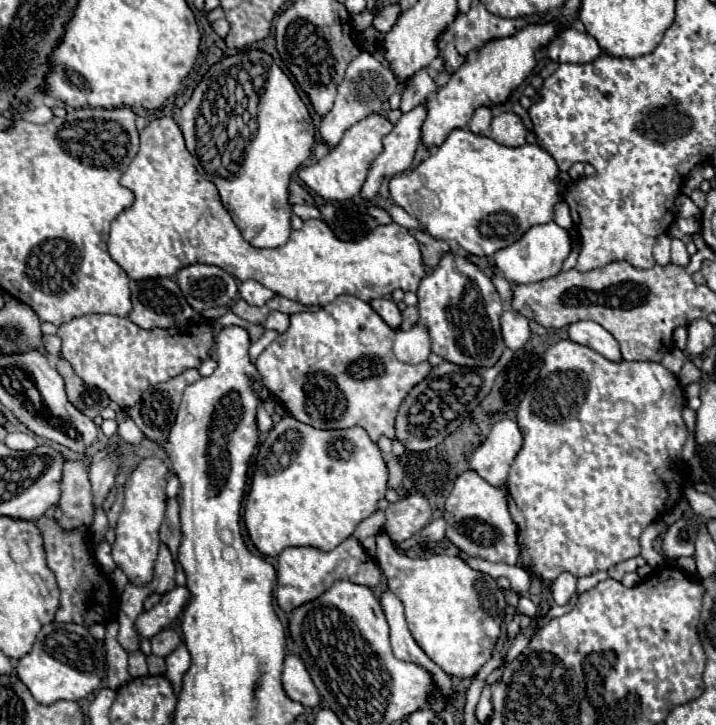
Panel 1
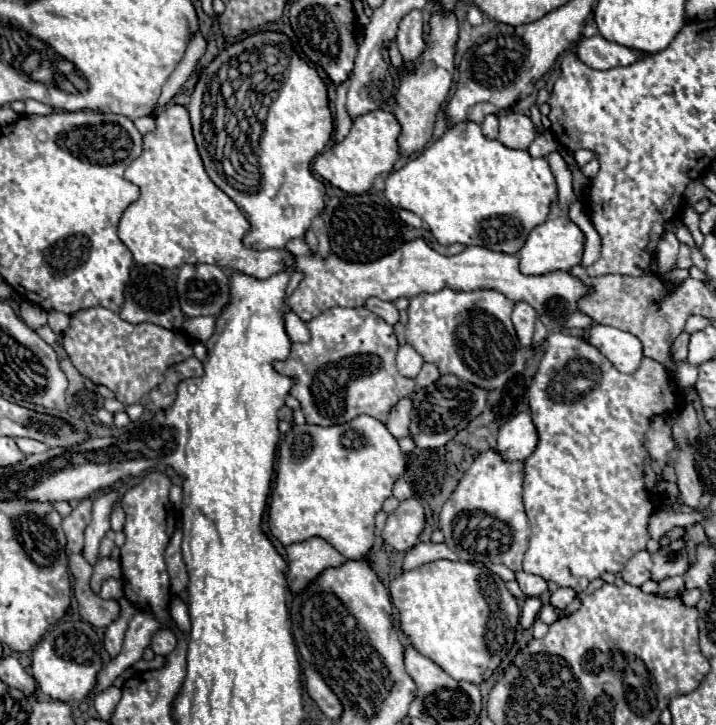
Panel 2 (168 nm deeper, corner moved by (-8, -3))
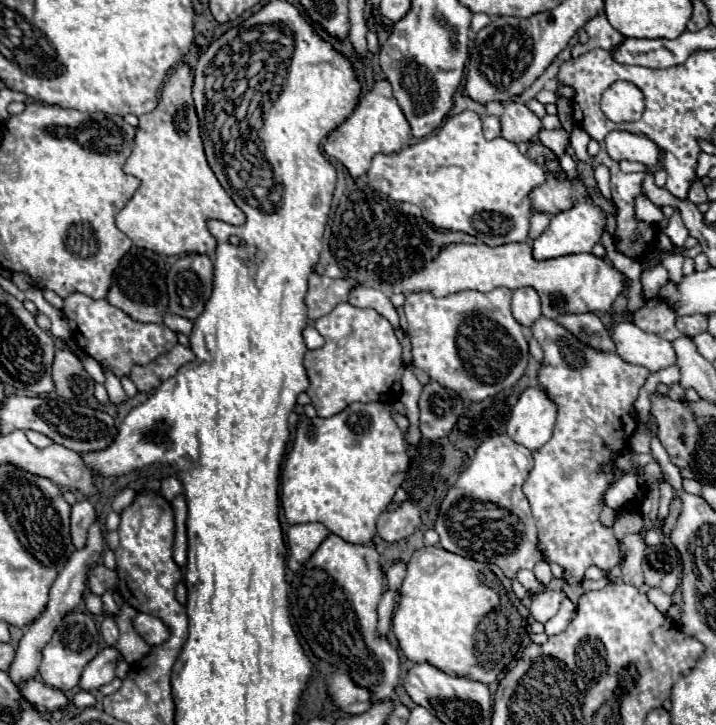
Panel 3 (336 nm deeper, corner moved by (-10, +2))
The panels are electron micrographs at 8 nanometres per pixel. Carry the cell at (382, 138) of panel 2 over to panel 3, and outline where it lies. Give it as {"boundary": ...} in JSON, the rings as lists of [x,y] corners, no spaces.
{"boundary":[[[378,81],[374,89],[362,97],[354,113],[326,137],[324,153],[340,161],[348,169],[348,173],[354,179],[358,179],[368,171],[370,161],[376,153],[398,153],[402,147],[408,145],[408,141],[410,141],[410,125],[396,97],[392,95],[392,87],[388,81]]]}

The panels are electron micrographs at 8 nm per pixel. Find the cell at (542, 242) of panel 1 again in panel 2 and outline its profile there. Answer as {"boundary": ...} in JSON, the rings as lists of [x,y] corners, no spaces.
{"boundary":[[[562,212],[556,218],[548,218],[544,224],[532,230],[524,248],[518,252],[520,272],[534,276],[548,274],[552,270],[570,270],[572,266],[582,262],[582,252],[584,252],[584,232],[568,218],[566,212]]]}

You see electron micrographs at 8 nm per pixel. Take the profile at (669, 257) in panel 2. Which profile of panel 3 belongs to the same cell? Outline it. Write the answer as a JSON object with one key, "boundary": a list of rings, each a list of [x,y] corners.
{"boundary":[[[678,211],[670,217],[670,221],[668,221],[668,225],[662,229],[662,233],[674,243],[674,245],[684,245],[684,241],[686,241],[686,237],[688,237],[688,231],[686,231],[686,227],[684,227],[684,223],[682,223],[682,219],[678,217]]]}

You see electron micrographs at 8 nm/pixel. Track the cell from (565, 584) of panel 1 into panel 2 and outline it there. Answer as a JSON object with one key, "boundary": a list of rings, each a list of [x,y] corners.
{"boundary":[[[558,588],[556,592],[550,594],[550,604],[552,604],[554,608],[564,610],[564,608],[574,600],[574,596],[576,596],[576,592],[574,592],[572,588]]]}

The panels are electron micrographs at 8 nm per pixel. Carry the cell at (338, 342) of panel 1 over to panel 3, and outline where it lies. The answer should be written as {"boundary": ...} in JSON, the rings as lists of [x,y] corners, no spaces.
{"boundary":[[[340,303],[334,307],[332,313],[320,317],[314,327],[324,337],[324,345],[314,351],[306,351],[304,367],[308,371],[310,387],[306,393],[312,399],[312,405],[318,413],[318,417],[332,417],[346,409],[346,405],[360,401],[360,403],[394,403],[400,399],[402,393],[402,373],[404,373],[404,361],[402,361],[402,347],[394,335],[392,325],[374,313],[374,309],[358,309],[350,303]]]}

